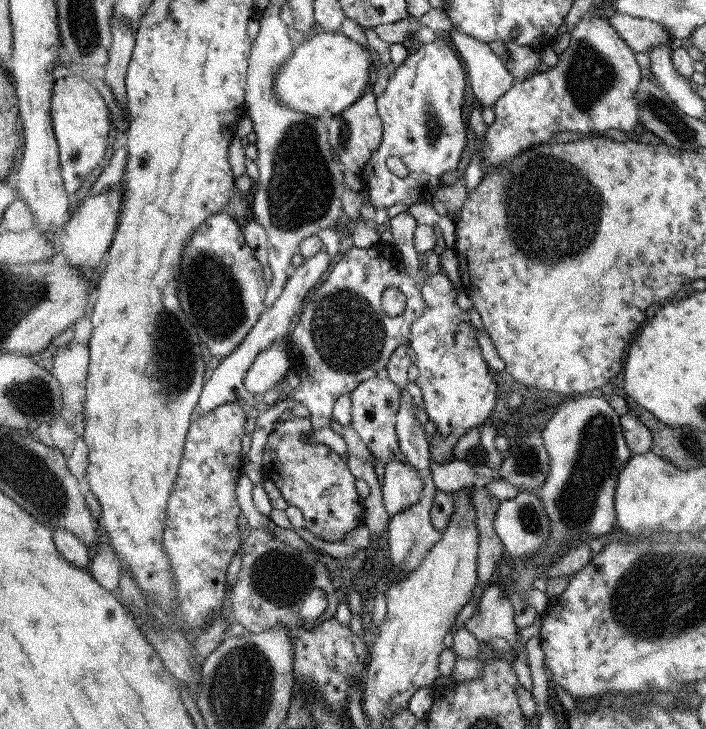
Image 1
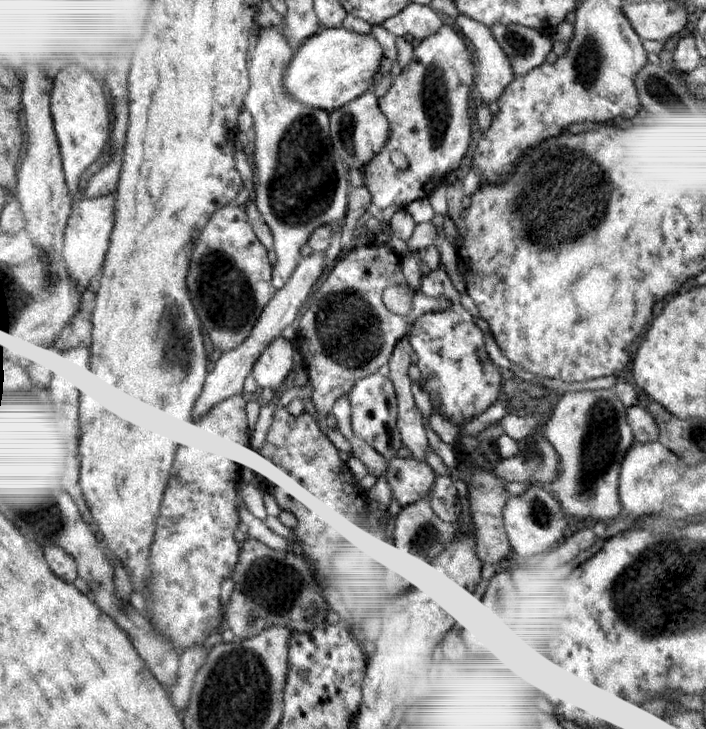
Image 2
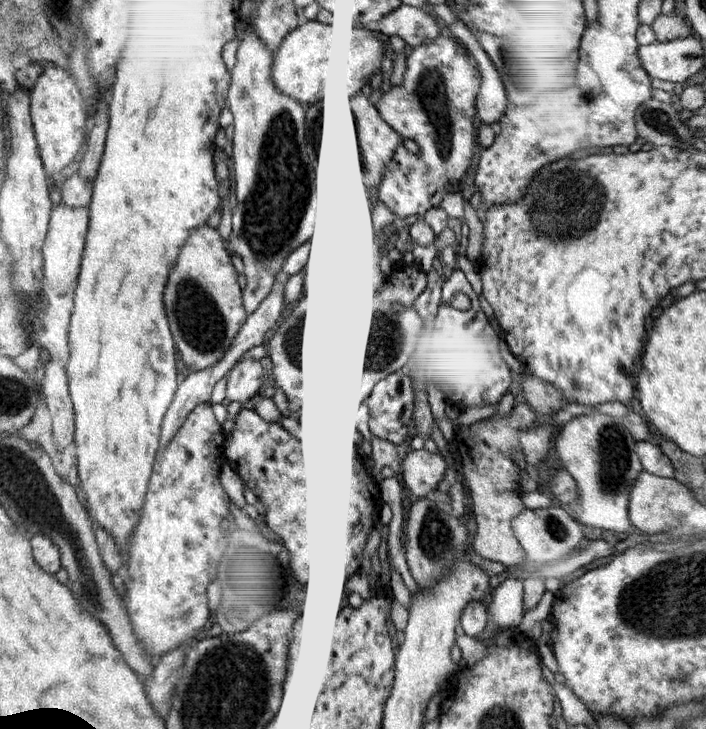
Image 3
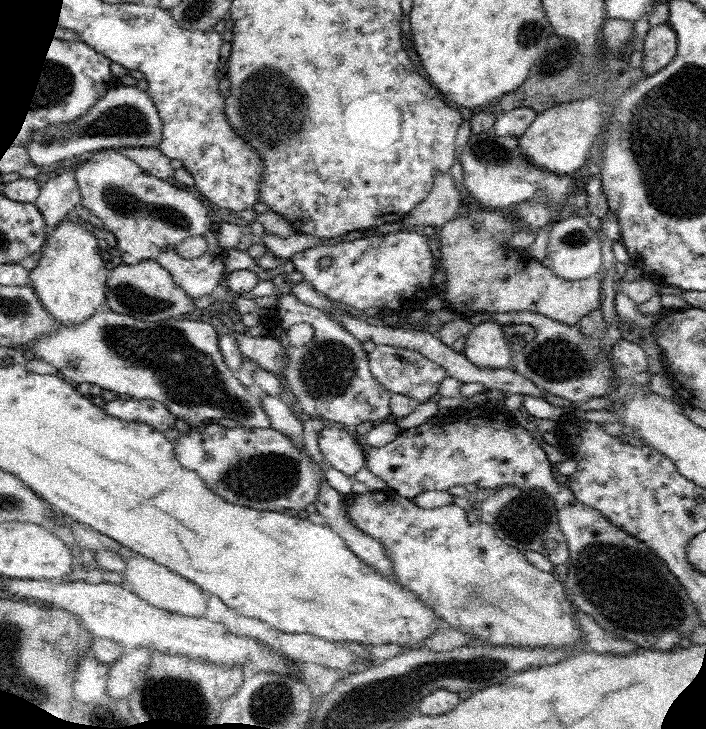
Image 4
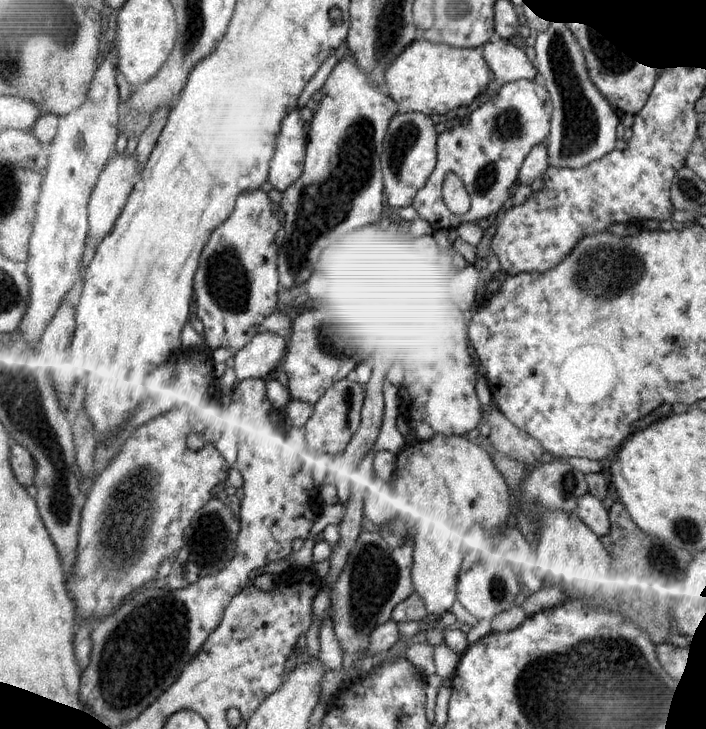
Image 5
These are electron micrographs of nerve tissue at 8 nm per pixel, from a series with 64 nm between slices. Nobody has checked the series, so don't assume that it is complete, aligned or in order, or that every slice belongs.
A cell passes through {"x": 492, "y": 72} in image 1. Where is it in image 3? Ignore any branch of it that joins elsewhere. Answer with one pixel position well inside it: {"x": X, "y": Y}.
{"x": 493, "y": 101}

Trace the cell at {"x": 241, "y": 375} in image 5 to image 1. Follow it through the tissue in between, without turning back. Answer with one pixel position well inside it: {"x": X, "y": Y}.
{"x": 271, "y": 368}

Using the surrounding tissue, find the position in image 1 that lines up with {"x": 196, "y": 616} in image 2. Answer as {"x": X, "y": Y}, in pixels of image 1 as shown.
{"x": 201, "y": 608}

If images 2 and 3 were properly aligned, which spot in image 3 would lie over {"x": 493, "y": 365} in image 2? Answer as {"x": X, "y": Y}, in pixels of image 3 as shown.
{"x": 503, "y": 365}

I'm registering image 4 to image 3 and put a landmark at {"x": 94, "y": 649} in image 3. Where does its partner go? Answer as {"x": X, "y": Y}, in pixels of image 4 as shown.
{"x": 541, "y": 679}

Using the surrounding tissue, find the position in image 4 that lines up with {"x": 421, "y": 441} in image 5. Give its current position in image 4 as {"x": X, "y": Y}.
{"x": 435, "y": 292}

